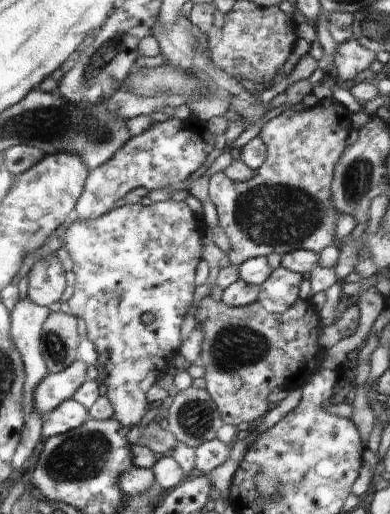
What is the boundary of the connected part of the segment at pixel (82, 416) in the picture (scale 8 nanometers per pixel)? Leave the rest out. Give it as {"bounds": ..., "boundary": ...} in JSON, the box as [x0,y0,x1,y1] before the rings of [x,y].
{"bounds":[41,399,90,439],"boundary":[[[73,399],[62,403],[52,414],[44,418],[41,429],[44,439],[80,427],[90,418],[88,410],[88,408],[85,408]]]}

